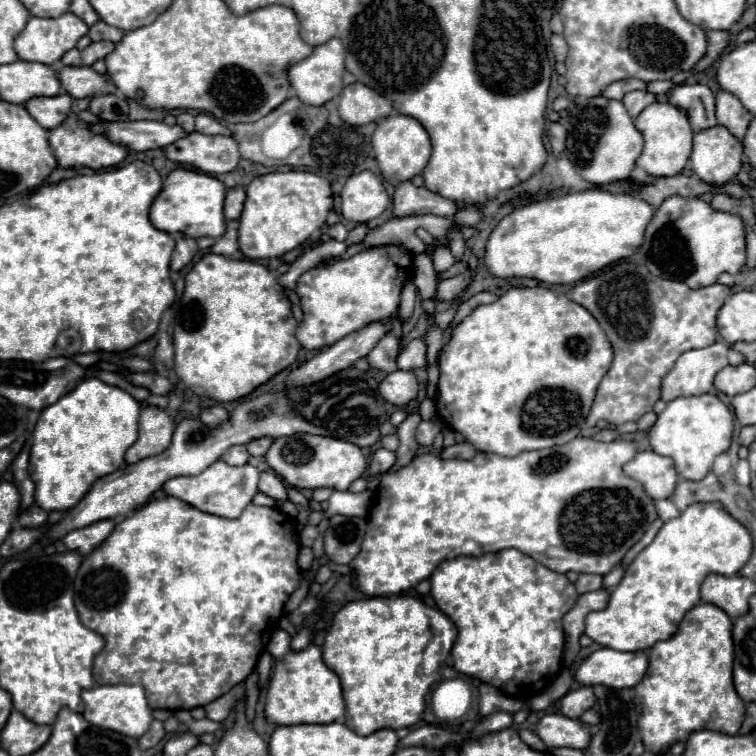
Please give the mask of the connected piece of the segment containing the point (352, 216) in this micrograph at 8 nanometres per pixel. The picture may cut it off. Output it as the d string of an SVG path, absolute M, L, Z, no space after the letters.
M370 170L350 176L340 196L342 216L354 222L368 222L372 218L378 218L390 206L382 178L378 178Z

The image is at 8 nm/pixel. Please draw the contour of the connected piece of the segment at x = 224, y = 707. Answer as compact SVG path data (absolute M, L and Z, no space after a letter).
M238 684L238 686L232 688L228 694L220 696L218 700L210 702L208 706L204 706L204 710L206 710L206 718L216 720L216 722L226 720L228 714L230 714L230 710L232 710L234 700L238 700L238 698L242 698L242 696L244 696L244 684Z

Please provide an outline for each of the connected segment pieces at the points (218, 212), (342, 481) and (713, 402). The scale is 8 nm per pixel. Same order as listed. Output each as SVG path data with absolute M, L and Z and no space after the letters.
M174 168L164 178L164 186L152 202L150 222L158 230L164 230L168 234L182 232L190 238L202 238L202 236L218 238L226 230L226 220L222 214L224 196L226 196L226 186L214 176L196 170L186 170L186 168Z
M294 434L288 438L278 438L266 454L270 468L282 476L282 480L292 488L332 488L348 490L348 486L366 472L366 458L358 446L338 438L314 436L314 434Z
M680 396L668 402L666 410L658 414L656 424L648 430L648 442L656 454L676 462L676 472L684 480L698 482L710 472L714 458L730 448L732 430L732 412L718 396Z

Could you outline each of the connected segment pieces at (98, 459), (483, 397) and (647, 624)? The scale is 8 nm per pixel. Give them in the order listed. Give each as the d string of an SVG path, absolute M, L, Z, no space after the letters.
M100 378L82 380L72 392L62 396L56 404L42 410L34 434L32 434L32 450L30 450L30 478L36 484L36 504L50 510L68 510L80 502L80 498L88 492L96 478L112 474L124 464L124 454L138 438L138 412L140 404L128 392L118 386L110 386Z
M544 286L510 288L496 302L478 306L470 316L466 316L452 330L452 340L444 346L442 356L440 356L440 382L438 382L440 398L436 402L436 410L438 410L438 416L444 422L448 422L448 426L458 430L470 444L476 446L476 450L482 450L482 452L494 452L500 456L516 456L524 450L542 450L542 448L550 448L550 446L562 446L562 444L570 442L572 438L580 436L580 432L586 424L590 406L594 402L596 388L598 388L600 380L604 378L604 374L608 372L610 364L612 364L612 346L610 346L604 330L596 322L596 318L592 318L592 314L588 314L588 310L584 310L584 306L580 306L580 304L568 300L564 294L558 294Z
M692 504L678 518L668 520L650 546L646 546L626 568L624 578L612 590L608 608L586 618L586 636L596 644L636 652L668 640L684 614L700 604L700 586L708 574L736 576L752 554L748 530L736 522L720 504Z

